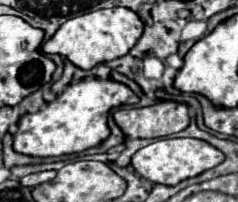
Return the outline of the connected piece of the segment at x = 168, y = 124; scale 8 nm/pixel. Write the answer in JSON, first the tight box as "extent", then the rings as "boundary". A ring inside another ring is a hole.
{"extent":[113,100,189,138],"boundary":[[[171,100],[147,108],[121,108],[113,118],[129,138],[165,138],[189,126],[187,106]]]}

